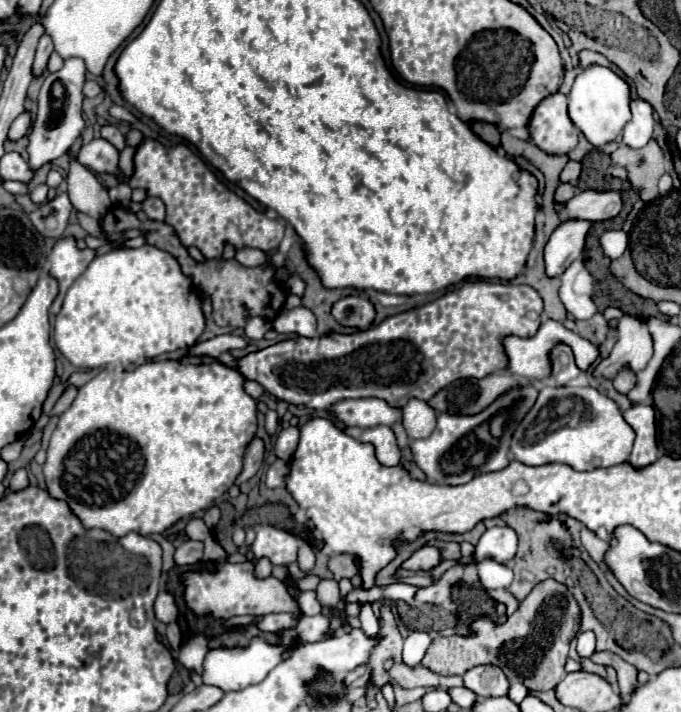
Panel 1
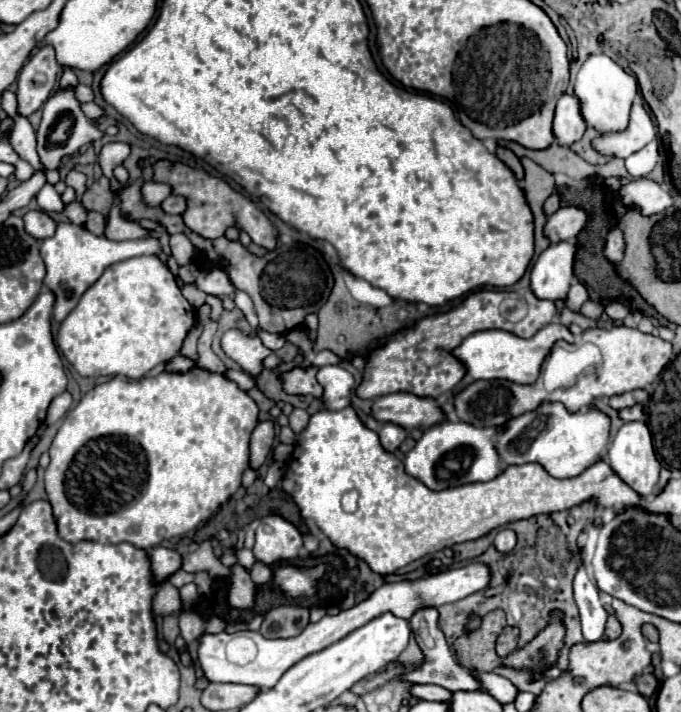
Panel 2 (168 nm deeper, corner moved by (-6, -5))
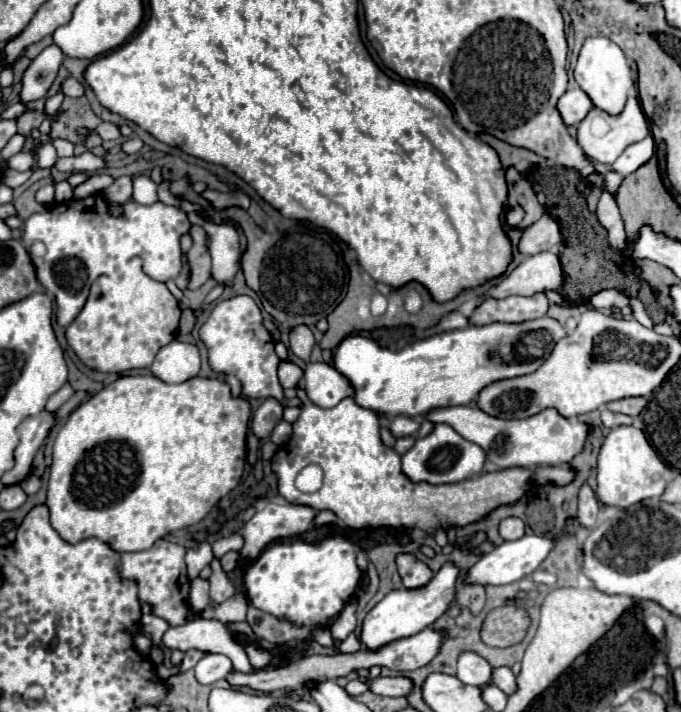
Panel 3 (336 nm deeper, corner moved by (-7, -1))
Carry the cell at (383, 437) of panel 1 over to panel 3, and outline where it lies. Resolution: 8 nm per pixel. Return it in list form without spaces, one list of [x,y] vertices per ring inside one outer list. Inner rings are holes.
[[[395,417],[391,419],[391,433],[393,437],[407,437],[407,435],[415,435],[419,429],[419,421],[415,421],[413,417]]]

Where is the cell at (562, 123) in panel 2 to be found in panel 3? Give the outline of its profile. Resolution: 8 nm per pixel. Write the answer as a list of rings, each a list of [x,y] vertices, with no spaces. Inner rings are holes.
[[[581,87],[567,89],[557,103],[557,109],[559,109],[565,125],[577,125],[587,115],[587,109],[591,109],[591,107],[593,107],[593,103]]]

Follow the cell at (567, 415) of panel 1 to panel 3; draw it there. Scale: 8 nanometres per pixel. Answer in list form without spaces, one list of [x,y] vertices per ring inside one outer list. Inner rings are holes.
[[[463,405],[451,409],[435,409],[435,413],[429,413],[427,419],[433,423],[447,423],[461,437],[477,443],[485,451],[487,461],[493,463],[497,469],[509,469],[509,467],[531,469],[539,465],[565,465],[583,449],[585,437],[589,433],[589,425],[577,419],[559,417],[555,409],[545,409],[543,413],[537,413],[535,417],[527,419],[499,419],[487,415],[475,405],[469,407]]]

